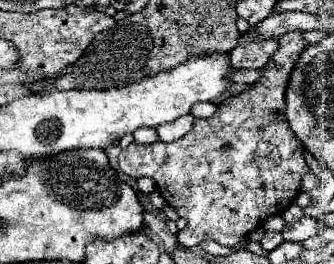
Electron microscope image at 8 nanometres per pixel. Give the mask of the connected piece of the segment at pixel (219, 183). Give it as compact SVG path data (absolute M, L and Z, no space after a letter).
M285 32L277 38L277 42L279 48L265 64L261 78L245 92L225 98L225 102L217 106L213 118L195 118L193 128L175 142L153 142L147 146L131 142L119 154L121 172L135 180L141 176L153 178L165 202L187 220L187 228L177 234L179 244L185 248L197 246L207 236L217 240L221 246L235 246L243 236L259 230L269 216L283 214L301 192L301 178L309 172L309 168L303 158L303 144L297 140L285 120L285 90L289 72L307 44L301 32Z

